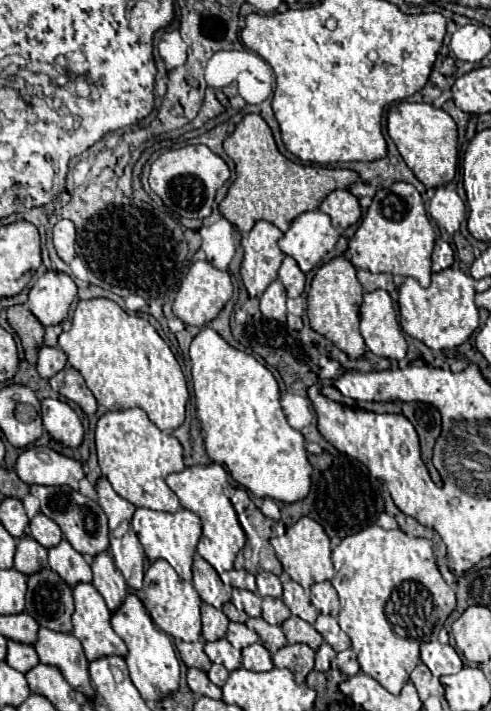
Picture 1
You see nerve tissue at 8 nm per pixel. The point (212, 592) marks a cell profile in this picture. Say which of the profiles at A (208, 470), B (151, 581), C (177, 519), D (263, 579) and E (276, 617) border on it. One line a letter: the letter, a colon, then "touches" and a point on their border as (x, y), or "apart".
A: touches (208, 563)
B: touches (197, 591)
C: touches (192, 565)
D: apart
E: apart

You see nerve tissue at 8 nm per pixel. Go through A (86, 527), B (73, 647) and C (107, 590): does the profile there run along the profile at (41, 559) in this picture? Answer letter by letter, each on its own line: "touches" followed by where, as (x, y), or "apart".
A: apart
B: apart
C: apart

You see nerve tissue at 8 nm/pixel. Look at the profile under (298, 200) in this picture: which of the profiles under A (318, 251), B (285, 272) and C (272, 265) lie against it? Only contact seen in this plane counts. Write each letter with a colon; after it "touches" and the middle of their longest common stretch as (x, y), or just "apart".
A: touches (299, 215)
B: apart
C: touches (265, 221)

